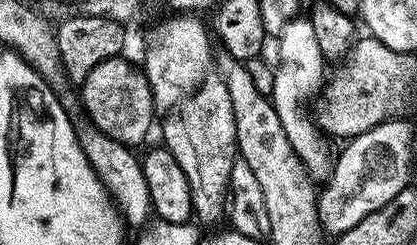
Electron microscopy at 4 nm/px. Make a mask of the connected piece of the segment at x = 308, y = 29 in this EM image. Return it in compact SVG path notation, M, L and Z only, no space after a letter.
M299 16L291 20L282 29L282 33L277 35L276 42L278 42L278 67L274 70L273 106L281 124L284 126L284 133L288 136L288 142L295 150L296 157L305 167L306 173L311 179L326 180L331 174L332 152L330 154L329 148L326 147L327 135L320 129L316 118L310 115L310 101L314 97L318 98L323 93L324 77L322 78L322 73L325 72L327 63L320 52L320 44L316 44L316 32L312 29L309 17Z

